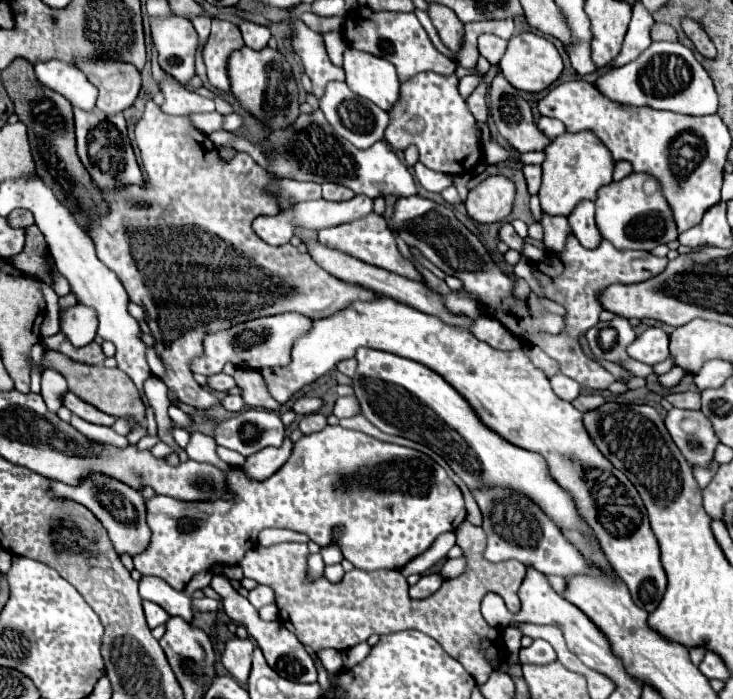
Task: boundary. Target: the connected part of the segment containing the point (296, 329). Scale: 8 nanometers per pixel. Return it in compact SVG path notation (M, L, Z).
M286 312L286 314L248 320L242 324L234 324L228 330L206 334L202 340L204 352L202 356L190 362L190 370L210 376L222 372L226 362L232 362L236 368L252 368L252 370L286 366L290 362L290 344L294 344L294 340L302 336L302 332L308 332L310 324L312 324L310 318L296 312Z

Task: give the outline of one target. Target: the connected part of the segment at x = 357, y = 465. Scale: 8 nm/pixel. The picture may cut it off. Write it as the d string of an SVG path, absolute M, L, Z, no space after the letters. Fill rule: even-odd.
M326 426L316 434L302 436L294 444L292 456L284 468L264 482L248 480L238 468L224 464L216 456L214 440L206 434L194 432L186 452L192 460L212 462L226 470L228 486L234 498L216 502L180 502L168 496L154 496L148 500L148 526L152 530L152 540L146 552L134 556L134 566L142 576L166 580L174 590L184 590L196 572L212 568L214 562L238 564L242 556L256 546L258 534L264 528L288 528L302 532L318 546L330 546L336 542L346 560L360 570L372 572L380 568L402 570L410 560L424 554L440 534L454 532L466 518L462 492L426 454L412 448L386 444L342 426ZM338 526L342 532L334 534L334 528Z

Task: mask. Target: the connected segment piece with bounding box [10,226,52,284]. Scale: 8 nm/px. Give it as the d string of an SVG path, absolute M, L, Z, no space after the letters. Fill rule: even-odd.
M36 226L26 228L26 248L10 262L28 276L36 276L46 284L52 284L52 276L46 270L46 260L48 256L46 256L46 242L42 232Z

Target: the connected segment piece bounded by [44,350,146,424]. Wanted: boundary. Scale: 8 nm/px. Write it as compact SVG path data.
M46 350L44 362L48 368L58 370L66 380L68 380L68 390L78 394L84 402L96 406L98 410L114 416L114 418L132 418L138 424L144 424L144 402L140 400L140 394L134 386L134 382L118 368L104 368L104 366L82 366L72 362L70 358L62 356L60 352L50 352Z

